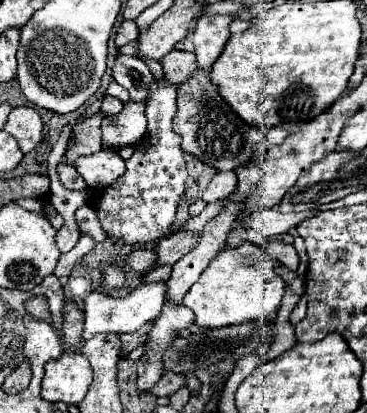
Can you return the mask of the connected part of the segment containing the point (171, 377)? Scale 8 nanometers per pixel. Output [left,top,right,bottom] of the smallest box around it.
[150,373,186,395]

